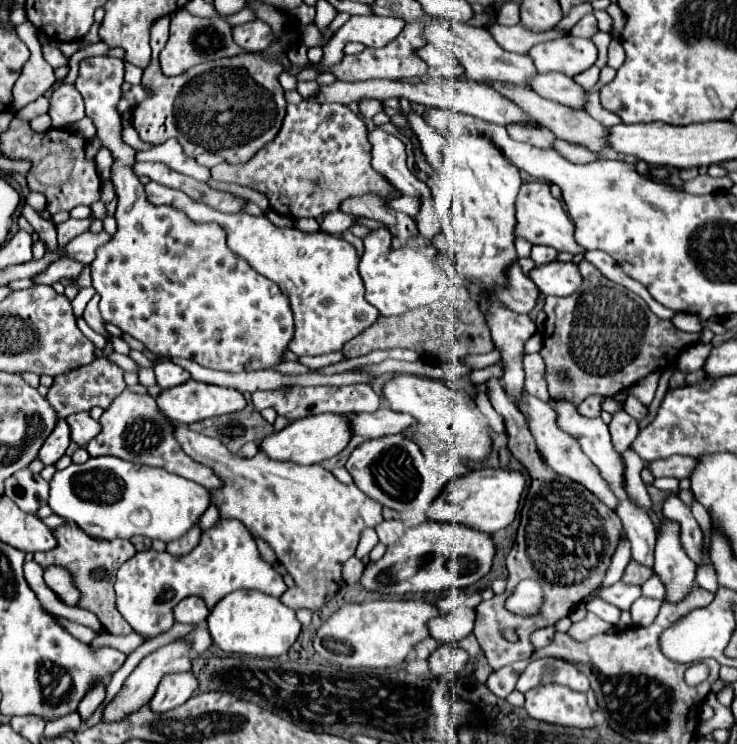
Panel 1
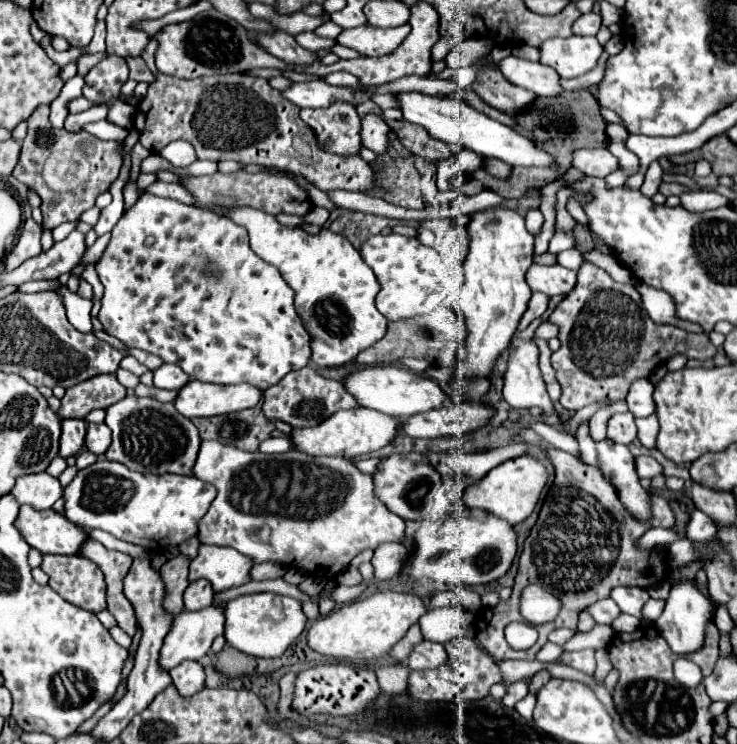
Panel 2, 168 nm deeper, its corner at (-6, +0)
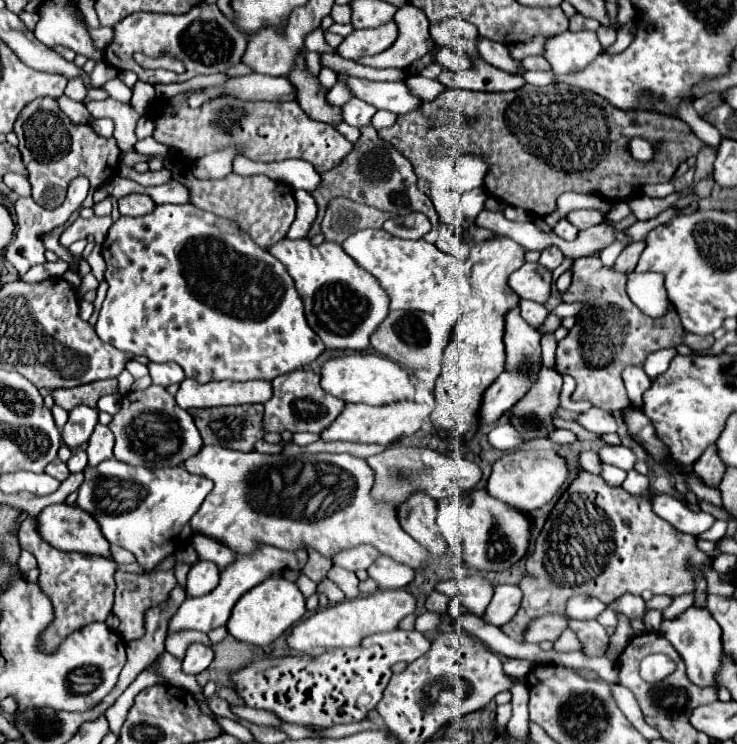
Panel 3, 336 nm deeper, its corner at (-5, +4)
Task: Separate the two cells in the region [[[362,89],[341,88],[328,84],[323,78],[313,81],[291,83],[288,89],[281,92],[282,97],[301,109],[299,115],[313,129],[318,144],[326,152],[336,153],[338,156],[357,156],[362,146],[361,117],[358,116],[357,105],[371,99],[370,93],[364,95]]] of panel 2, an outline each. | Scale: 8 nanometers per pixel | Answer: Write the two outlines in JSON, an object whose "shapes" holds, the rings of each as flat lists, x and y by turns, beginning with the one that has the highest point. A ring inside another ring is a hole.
{"shapes":[[[314,78,313,81,291,83,288,89,281,92,282,97,292,102,295,107,319,108,329,107,335,101,344,100,348,104,360,105,371,99,370,93,364,95,362,89,341,88,328,84,323,78]],[[339,100,323,109,302,108,299,115,313,129,321,149,338,156,360,154,363,146,357,106]]]}

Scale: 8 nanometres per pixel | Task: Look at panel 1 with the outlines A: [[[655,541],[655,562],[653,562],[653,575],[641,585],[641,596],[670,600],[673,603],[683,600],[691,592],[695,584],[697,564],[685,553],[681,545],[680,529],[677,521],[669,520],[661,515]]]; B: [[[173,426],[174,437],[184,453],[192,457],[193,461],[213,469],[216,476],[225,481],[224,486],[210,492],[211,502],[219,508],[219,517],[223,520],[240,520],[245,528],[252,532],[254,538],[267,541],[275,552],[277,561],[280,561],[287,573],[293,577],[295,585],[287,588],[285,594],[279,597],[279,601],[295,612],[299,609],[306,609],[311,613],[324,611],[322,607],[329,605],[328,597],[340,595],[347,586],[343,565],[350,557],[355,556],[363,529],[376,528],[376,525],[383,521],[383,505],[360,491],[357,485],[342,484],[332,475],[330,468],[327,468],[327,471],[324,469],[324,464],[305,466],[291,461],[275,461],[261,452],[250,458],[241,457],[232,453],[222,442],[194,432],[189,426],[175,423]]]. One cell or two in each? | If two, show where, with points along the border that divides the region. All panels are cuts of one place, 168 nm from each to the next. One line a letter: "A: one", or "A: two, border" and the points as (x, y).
A: two, border (653, 574), (657, 575), (664, 583), (665, 599)
B: one

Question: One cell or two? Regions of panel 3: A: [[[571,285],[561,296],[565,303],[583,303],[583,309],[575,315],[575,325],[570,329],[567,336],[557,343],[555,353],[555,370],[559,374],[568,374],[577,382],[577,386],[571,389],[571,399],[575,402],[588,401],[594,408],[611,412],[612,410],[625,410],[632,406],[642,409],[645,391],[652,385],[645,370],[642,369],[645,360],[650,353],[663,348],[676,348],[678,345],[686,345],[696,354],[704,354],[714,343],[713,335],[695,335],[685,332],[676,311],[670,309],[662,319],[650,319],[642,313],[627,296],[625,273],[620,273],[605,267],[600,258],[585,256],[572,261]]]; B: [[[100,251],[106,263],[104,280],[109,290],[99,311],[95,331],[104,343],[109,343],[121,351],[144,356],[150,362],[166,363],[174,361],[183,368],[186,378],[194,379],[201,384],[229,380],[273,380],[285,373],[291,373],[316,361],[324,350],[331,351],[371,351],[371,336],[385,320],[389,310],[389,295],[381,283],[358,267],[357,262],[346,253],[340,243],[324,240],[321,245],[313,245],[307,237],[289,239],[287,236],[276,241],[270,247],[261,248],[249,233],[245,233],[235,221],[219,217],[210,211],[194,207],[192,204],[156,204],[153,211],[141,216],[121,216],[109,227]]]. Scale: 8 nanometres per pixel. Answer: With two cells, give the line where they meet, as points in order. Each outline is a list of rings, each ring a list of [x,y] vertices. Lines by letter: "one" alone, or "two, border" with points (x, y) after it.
A: two, border (641, 367), (630, 365), (621, 373), (630, 405)
B: two, border (266, 248), (285, 267), (294, 282), (302, 301), (304, 319), (325, 348)

